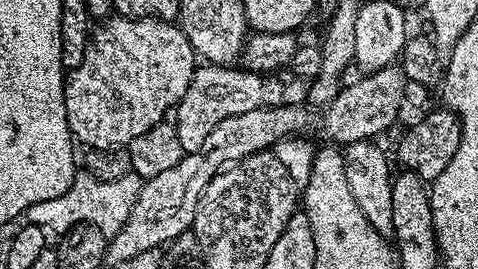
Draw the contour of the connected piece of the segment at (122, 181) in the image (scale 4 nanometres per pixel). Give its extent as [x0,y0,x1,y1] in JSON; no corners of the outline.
[35,171,144,239]

